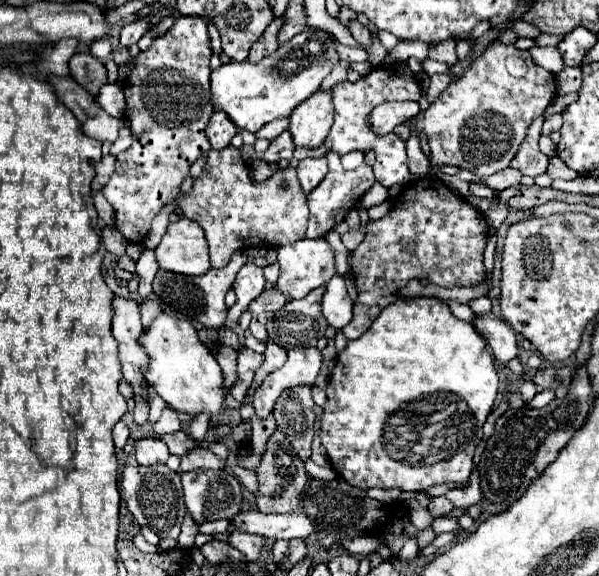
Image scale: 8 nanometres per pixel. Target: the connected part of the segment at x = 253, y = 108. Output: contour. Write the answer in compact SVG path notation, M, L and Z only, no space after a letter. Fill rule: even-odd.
M305 30L293 36L277 52L263 58L259 64L229 62L211 72L211 100L215 110L227 112L237 128L257 132L263 124L275 118L289 118L291 112L319 90L325 76L339 62L335 40L323 30Z

